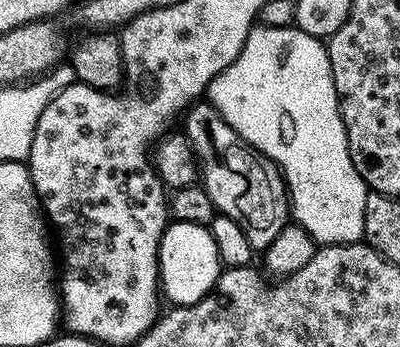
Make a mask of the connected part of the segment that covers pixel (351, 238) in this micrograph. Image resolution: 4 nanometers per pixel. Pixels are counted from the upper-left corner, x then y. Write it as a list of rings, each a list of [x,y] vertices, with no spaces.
[[[296,26],[254,27],[235,62],[210,82],[207,100],[224,120],[226,128],[235,133],[238,141],[276,165],[285,182],[292,219],[313,241],[321,246],[356,244],[364,237],[363,214],[367,189],[349,157],[345,127],[337,110],[333,76],[329,73],[329,56],[318,37],[300,32]]]

